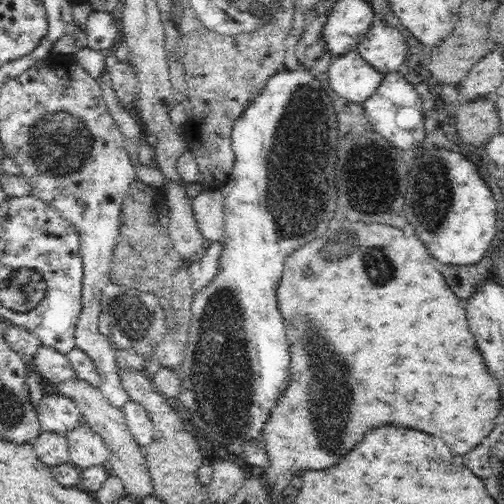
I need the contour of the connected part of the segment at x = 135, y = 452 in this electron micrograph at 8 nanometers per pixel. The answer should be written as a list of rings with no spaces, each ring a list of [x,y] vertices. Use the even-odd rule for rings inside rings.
[[[76,377],[66,378],[66,380],[57,382],[42,379],[41,383],[44,394],[58,395],[72,400],[76,404],[76,408],[79,408],[79,411],[82,413],[83,422],[103,438],[109,450],[106,464],[112,475],[122,481],[124,490],[129,498],[138,501],[142,496],[153,494],[152,481],[148,474],[147,459],[144,455],[145,452],[136,443],[130,431],[128,431],[123,407],[112,404],[98,386],[91,385]]]

